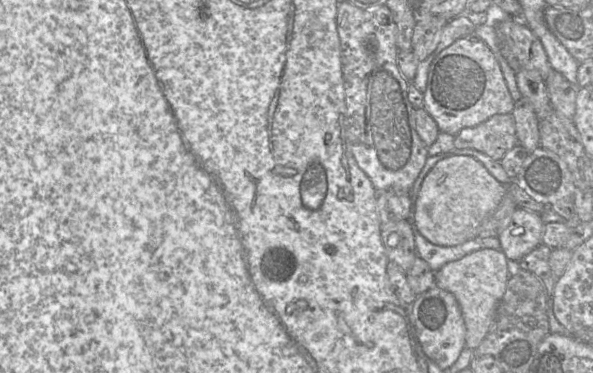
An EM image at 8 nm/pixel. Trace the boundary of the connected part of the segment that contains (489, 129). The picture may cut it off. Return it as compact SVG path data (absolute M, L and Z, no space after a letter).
M511 113L494 115L477 126L460 130L454 137L456 149L478 150L497 161L518 145Z

